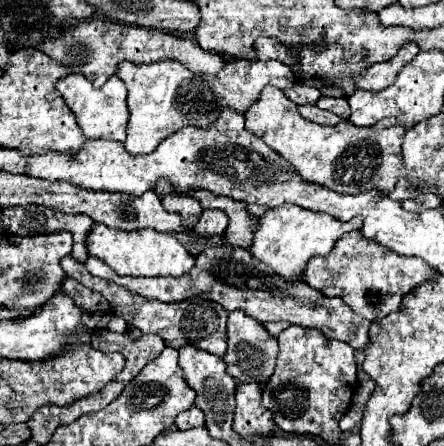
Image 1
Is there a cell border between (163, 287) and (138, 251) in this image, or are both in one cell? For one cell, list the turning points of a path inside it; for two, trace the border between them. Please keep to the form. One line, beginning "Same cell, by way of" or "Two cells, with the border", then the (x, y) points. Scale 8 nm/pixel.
Two cells, with the border (89, 256), (102, 260), (120, 276), (125, 277), (180, 277), (194, 267), (195, 258)

